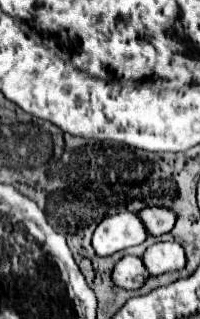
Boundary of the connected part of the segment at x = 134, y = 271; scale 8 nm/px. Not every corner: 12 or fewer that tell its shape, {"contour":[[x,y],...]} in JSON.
{"contour":[[123,256],[111,278],[119,288],[139,290],[149,278],[141,258]]}

